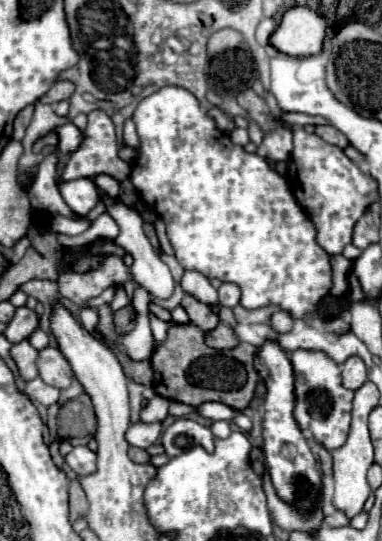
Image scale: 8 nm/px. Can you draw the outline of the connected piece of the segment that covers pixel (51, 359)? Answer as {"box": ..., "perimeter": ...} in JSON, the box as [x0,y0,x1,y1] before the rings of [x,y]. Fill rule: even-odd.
{"box":[38,346,72,388],"perimeter":[[[46,346],[38,352],[38,372],[40,378],[56,388],[68,388],[72,380],[72,368],[58,348]]]}

